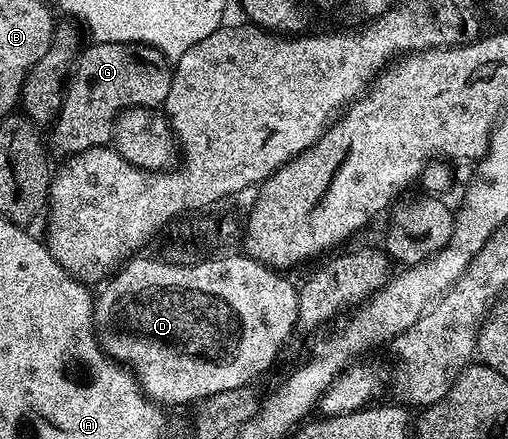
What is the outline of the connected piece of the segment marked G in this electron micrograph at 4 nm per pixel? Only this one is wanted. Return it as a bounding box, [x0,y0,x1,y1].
[50,42,172,160]

